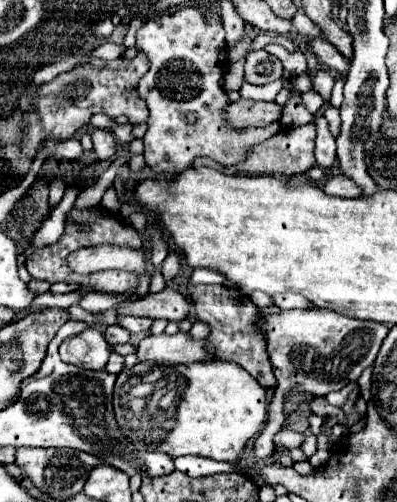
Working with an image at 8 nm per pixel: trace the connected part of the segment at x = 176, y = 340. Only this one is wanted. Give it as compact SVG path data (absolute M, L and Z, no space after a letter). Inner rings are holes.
M177 332L173 336L167 334L147 336L139 342L135 354L137 360L169 362L169 364L189 364L189 362L213 358L205 354L205 342L191 340L187 332Z

